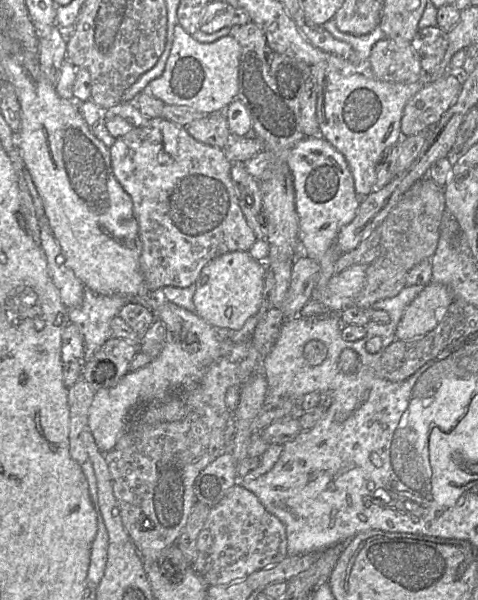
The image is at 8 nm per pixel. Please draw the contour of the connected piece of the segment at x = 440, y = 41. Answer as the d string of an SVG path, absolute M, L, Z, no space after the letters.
M439 26L419 29L411 41L422 70L430 73L440 64L448 47L448 35Z

